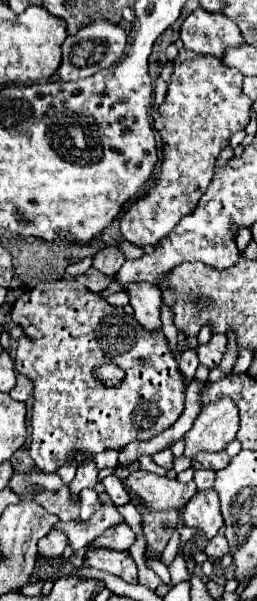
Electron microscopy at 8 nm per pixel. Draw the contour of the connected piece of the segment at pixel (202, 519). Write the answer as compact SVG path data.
M215 489L197 491L195 497L191 497L191 501L185 505L183 523L187 527L199 529L199 535L195 537L197 549L205 549L207 541L211 537L215 537L223 525L223 515L219 513L219 497L217 497Z

